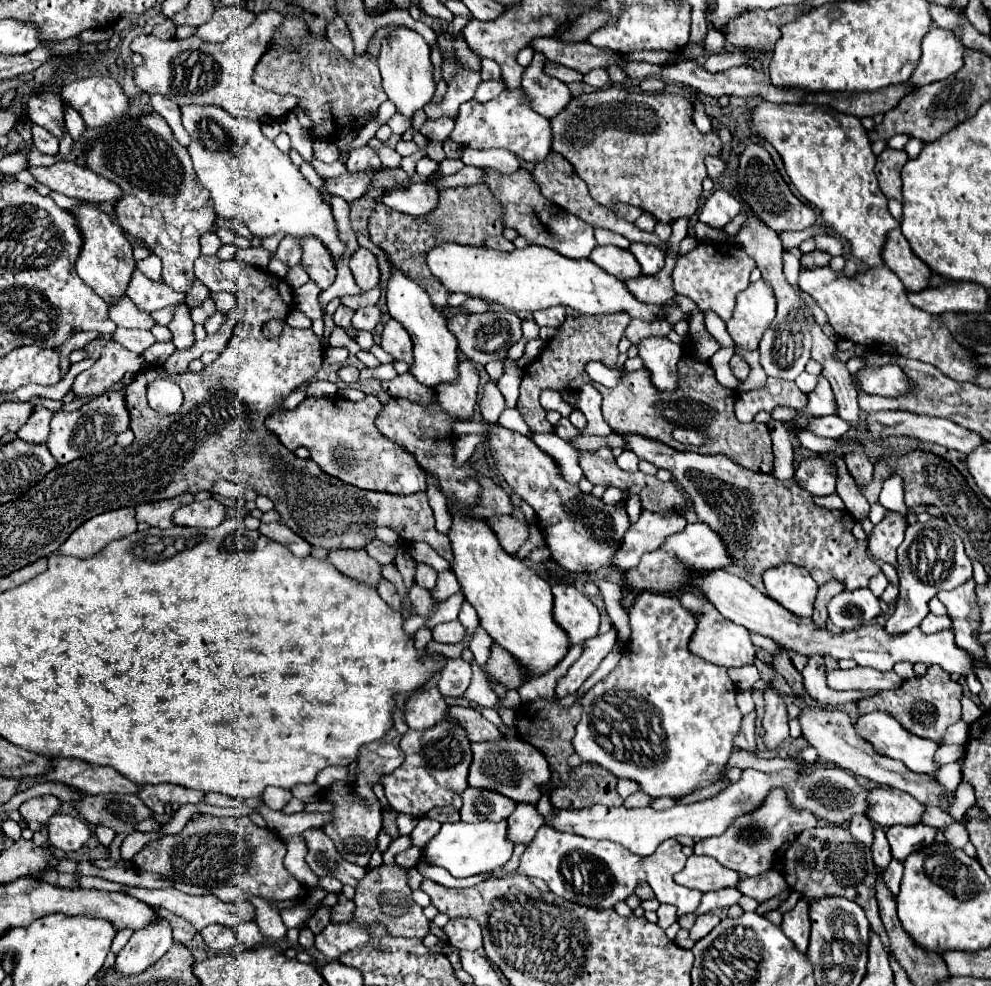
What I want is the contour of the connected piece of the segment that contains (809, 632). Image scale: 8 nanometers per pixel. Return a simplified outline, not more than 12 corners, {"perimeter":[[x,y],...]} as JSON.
{"perimeter":[[729,571],[695,577],[729,621],[805,655],[891,671],[897,661],[973,671],[951,629],[833,635]]}

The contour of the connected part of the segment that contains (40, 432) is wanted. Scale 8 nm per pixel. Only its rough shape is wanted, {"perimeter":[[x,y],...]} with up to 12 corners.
{"perimeter":[[37,405],[17,437],[45,443],[53,413]]}

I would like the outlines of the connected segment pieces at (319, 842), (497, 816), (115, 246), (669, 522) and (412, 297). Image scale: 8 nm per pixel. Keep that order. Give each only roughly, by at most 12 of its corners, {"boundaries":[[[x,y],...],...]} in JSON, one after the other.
{"boundaries":[[[315,827],[303,833],[305,861],[317,877],[355,887],[365,869],[345,861]],[[467,787],[461,819],[503,821],[515,811],[511,799]],[[95,203],[67,209],[83,233],[79,277],[107,303],[135,269],[123,229]],[[643,511],[629,527],[619,553],[617,571],[627,571],[645,553],[661,547],[667,535],[683,531],[683,515]],[[389,265],[387,309],[413,339],[409,373],[457,379],[457,343],[431,297]]]}

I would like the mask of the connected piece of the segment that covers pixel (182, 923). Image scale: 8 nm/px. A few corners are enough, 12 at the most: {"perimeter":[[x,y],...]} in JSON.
{"perimeter":[[153,908],[161,918],[171,921],[173,939],[187,943],[197,931],[189,921],[165,908]]}

